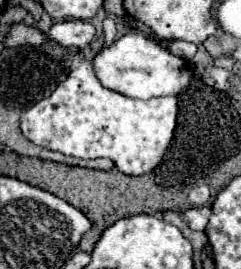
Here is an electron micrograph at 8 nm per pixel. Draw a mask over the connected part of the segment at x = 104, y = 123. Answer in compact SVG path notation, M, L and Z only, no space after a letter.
M84 59L50 97L38 101L22 115L22 133L32 143L48 147L50 151L78 155L80 159L106 157L126 175L144 175L162 161L166 147L172 141L176 119L176 97L140 101L110 91L96 79L92 59Z

